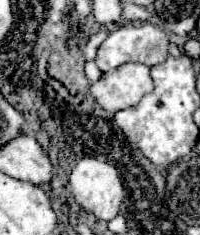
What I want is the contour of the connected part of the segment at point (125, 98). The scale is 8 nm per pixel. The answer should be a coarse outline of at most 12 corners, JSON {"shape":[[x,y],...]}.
{"shape":[[121,64],[91,84],[107,112],[125,110],[149,92],[145,64]]}

